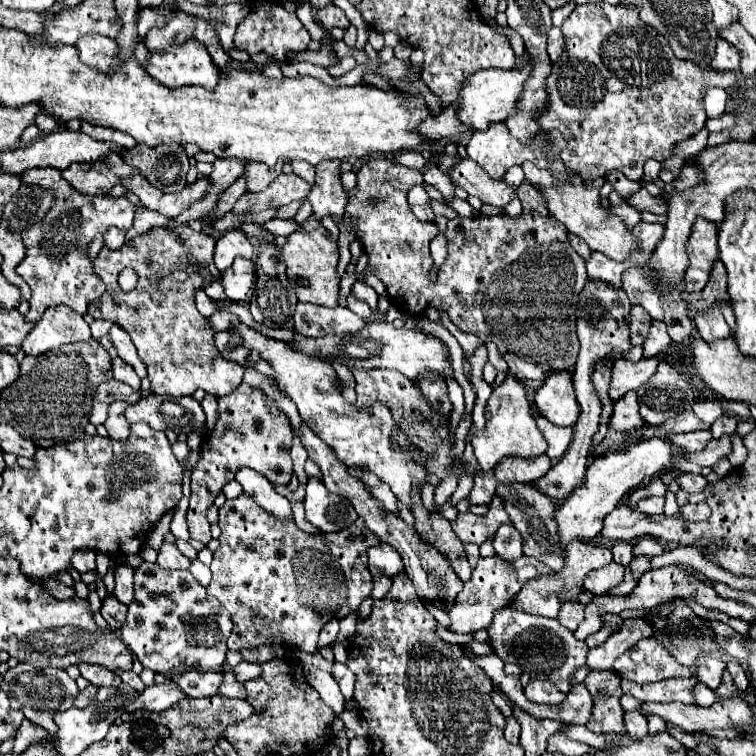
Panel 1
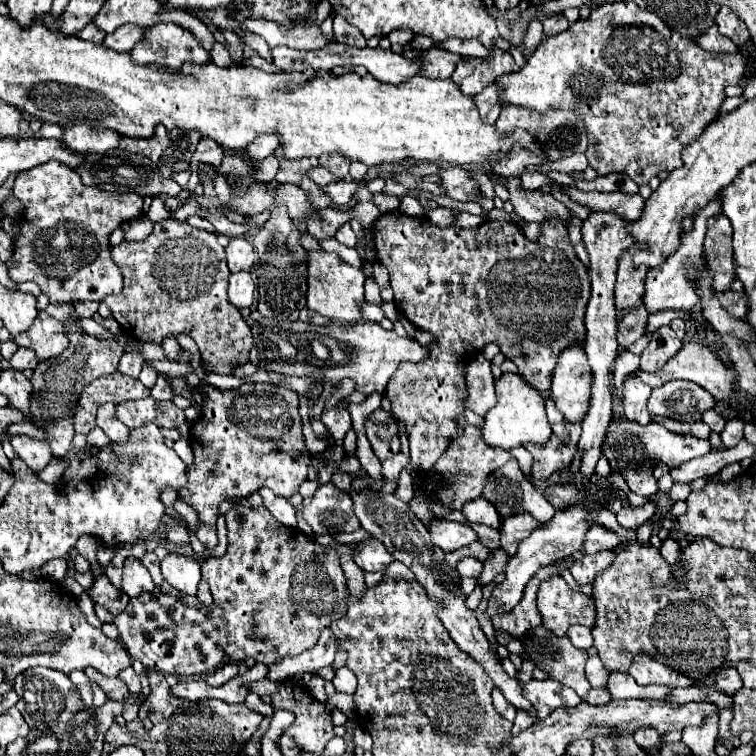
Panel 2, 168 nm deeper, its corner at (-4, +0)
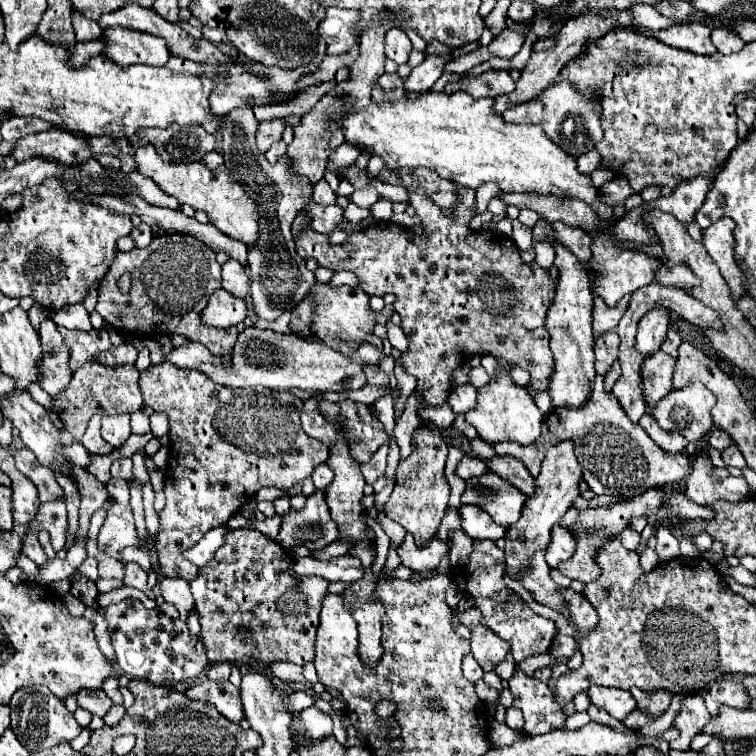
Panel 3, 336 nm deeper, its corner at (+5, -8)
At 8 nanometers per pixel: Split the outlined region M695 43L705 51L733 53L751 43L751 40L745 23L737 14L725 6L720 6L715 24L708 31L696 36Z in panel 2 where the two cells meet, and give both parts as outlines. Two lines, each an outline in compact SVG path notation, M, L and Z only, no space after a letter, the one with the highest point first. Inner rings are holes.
M720 6L715 17L715 24L717 24L721 36L728 37L738 48L751 43L750 33L746 29L745 23L729 8Z
M717 24L709 27L708 31L701 33L700 36L696 36L695 43L701 49L710 52L733 53L738 49L728 37L721 36Z

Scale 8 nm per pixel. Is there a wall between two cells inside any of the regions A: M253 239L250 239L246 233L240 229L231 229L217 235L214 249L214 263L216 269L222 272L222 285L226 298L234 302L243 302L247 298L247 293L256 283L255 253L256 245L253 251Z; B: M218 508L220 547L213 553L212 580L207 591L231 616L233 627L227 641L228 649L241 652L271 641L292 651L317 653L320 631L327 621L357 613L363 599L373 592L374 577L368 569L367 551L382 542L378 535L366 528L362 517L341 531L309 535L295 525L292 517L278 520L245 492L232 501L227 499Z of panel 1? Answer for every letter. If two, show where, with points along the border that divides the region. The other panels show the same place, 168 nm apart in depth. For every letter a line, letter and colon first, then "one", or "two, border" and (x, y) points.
A: two, border (253, 259), (237, 256), (226, 269), (221, 271)
B: one

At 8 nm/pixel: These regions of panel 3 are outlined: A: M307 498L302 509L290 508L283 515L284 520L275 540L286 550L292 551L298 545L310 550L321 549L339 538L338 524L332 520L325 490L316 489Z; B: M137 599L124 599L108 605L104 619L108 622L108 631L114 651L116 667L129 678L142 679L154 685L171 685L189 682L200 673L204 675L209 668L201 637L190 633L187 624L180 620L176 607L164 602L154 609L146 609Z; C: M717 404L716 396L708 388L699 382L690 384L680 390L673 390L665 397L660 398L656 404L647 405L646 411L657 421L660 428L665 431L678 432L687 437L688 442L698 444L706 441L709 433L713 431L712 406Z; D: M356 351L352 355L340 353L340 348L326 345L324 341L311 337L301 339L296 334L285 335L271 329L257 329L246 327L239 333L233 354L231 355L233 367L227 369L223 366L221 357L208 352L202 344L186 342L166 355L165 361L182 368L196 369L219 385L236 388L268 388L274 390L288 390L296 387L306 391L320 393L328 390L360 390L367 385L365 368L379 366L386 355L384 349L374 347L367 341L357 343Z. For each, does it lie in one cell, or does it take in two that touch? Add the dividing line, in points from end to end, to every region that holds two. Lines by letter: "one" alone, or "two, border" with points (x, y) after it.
A: one
B: one
C: one
D: one

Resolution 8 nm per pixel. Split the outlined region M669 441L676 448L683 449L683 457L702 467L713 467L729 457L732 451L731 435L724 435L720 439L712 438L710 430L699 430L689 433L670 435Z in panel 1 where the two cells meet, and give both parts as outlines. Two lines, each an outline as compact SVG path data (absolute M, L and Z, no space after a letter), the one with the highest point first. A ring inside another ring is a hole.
M699 430L689 433L678 433L670 435L668 440L687 453L702 451L712 439L710 430Z
M724 435L720 439L712 438L707 446L696 453L683 452L683 457L695 464L699 464L702 467L713 467L715 463L719 463L729 457L729 453L732 451L731 435Z

